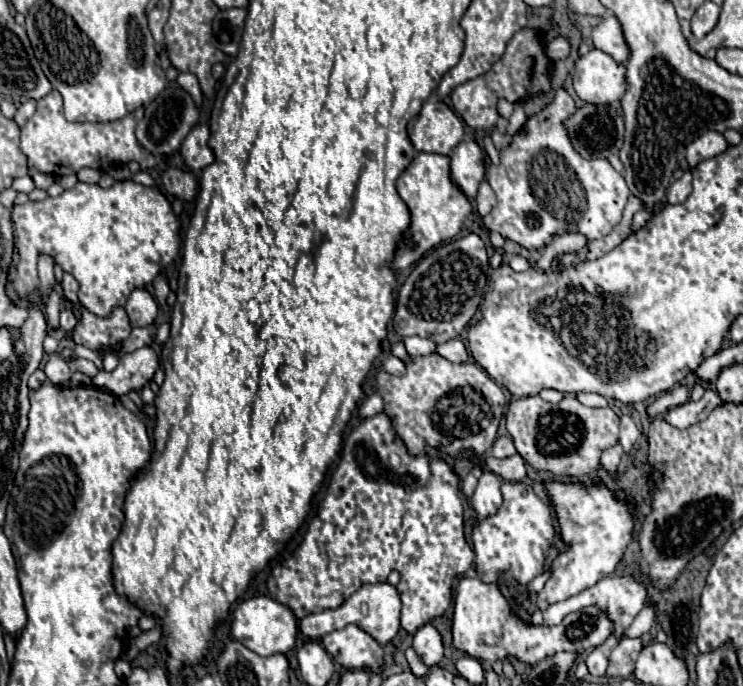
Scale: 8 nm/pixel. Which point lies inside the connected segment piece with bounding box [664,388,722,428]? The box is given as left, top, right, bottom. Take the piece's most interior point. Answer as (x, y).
(683, 416)

